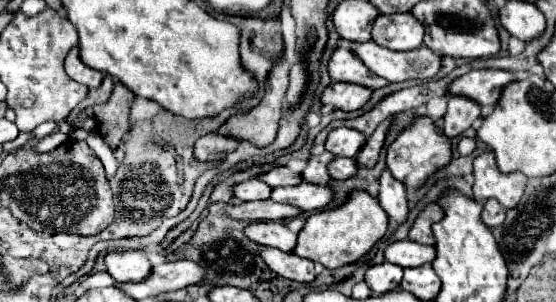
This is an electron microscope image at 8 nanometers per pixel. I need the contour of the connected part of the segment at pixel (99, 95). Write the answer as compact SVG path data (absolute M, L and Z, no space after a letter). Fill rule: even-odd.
M106 76L104 82L102 82L102 86L100 86L98 90L88 90L86 100L84 100L82 104L78 104L78 108L74 110L72 118L74 118L78 112L82 112L84 108L88 108L88 106L94 106L94 104L102 104L102 102L106 102L106 100L110 98L110 94L112 94L112 88L114 88L114 82L112 82L110 76Z

